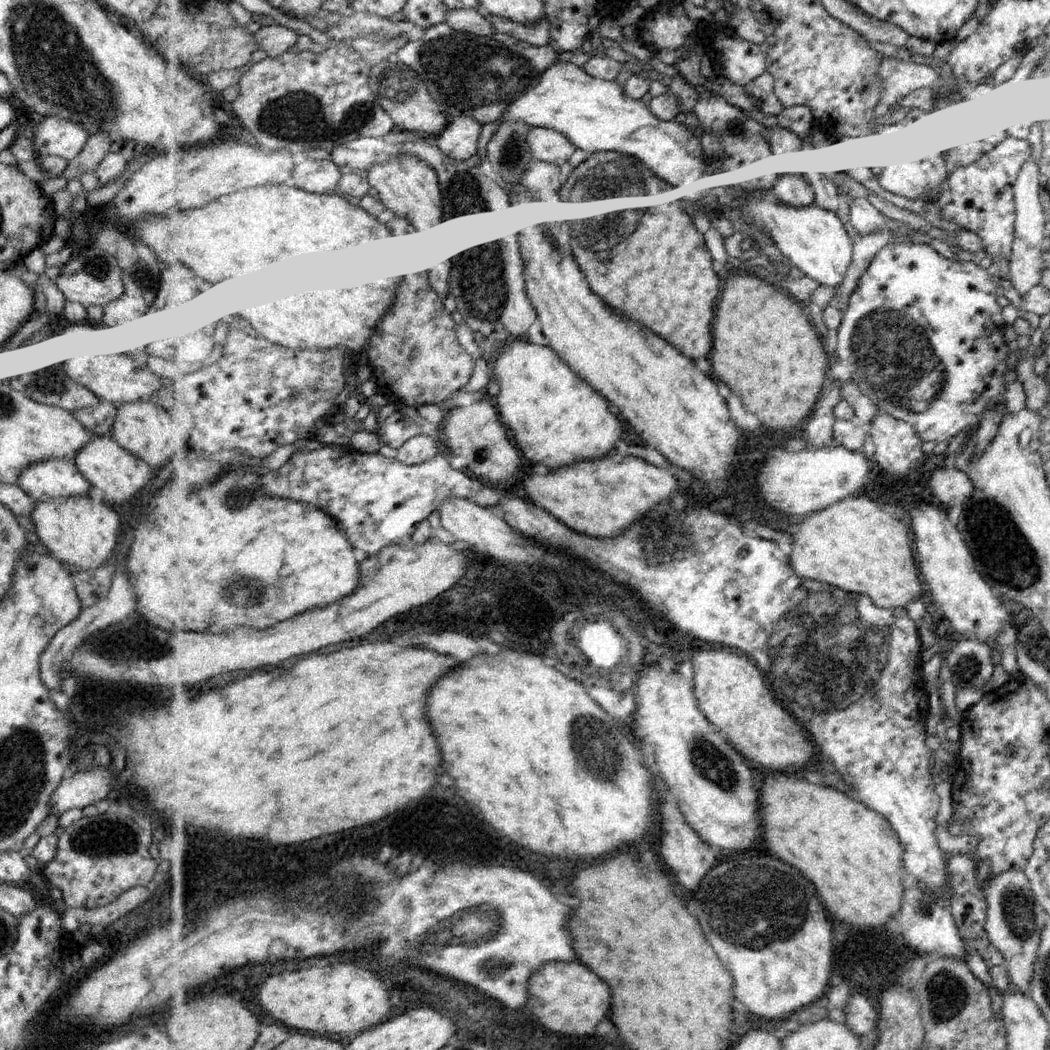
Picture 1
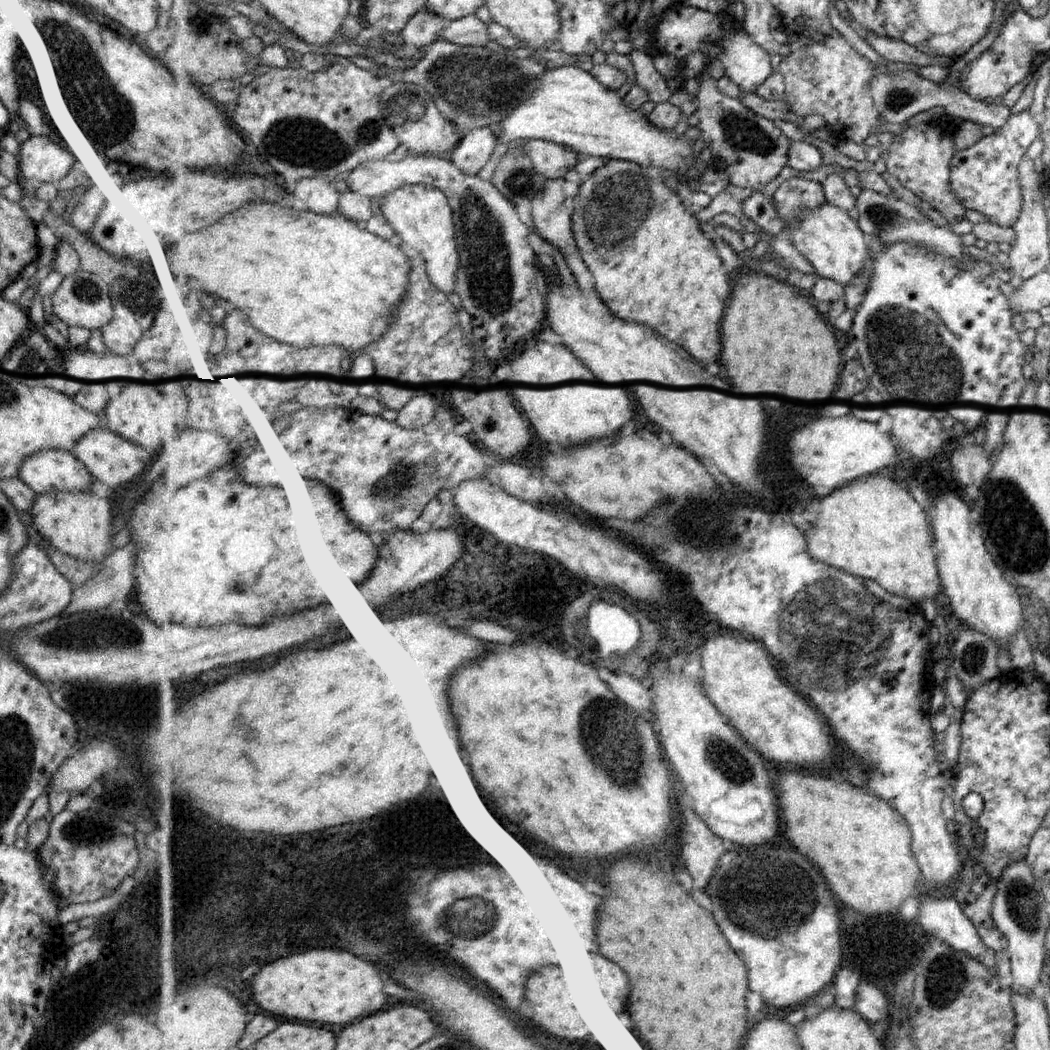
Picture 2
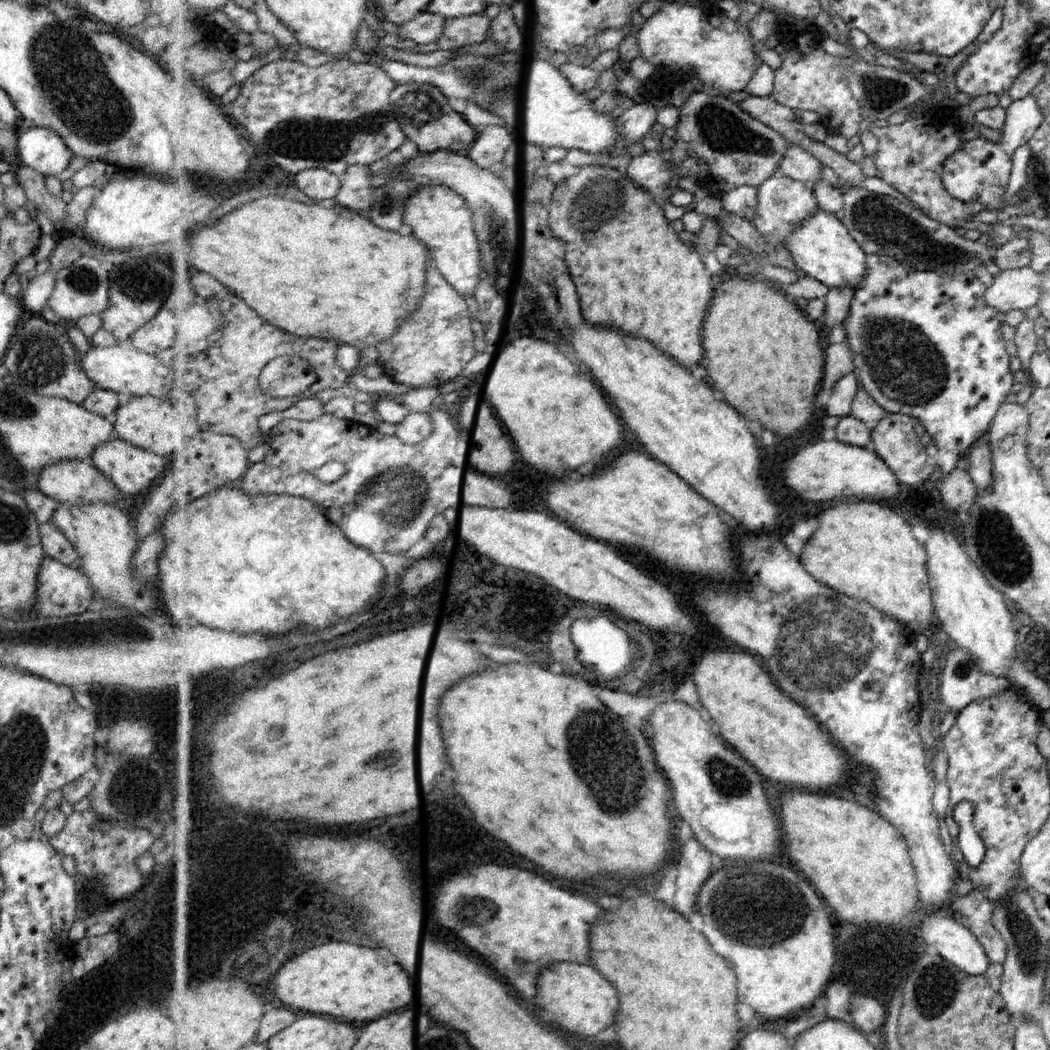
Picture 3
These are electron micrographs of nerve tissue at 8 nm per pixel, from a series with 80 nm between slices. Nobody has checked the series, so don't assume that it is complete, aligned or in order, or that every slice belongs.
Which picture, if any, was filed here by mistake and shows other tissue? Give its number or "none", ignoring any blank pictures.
none

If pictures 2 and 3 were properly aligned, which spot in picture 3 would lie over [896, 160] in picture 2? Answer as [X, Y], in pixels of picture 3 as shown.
[885, 159]

